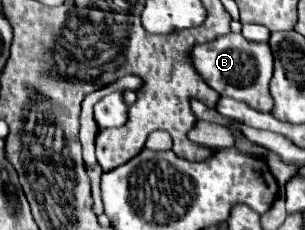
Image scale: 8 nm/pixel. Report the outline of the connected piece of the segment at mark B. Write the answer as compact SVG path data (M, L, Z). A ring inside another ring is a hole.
M227 33L215 41L195 45L191 51L191 63L201 79L215 89L221 97L243 99L255 111L273 111L273 99L269 93L269 81L273 75L273 55L267 43L249 43L243 35Z

